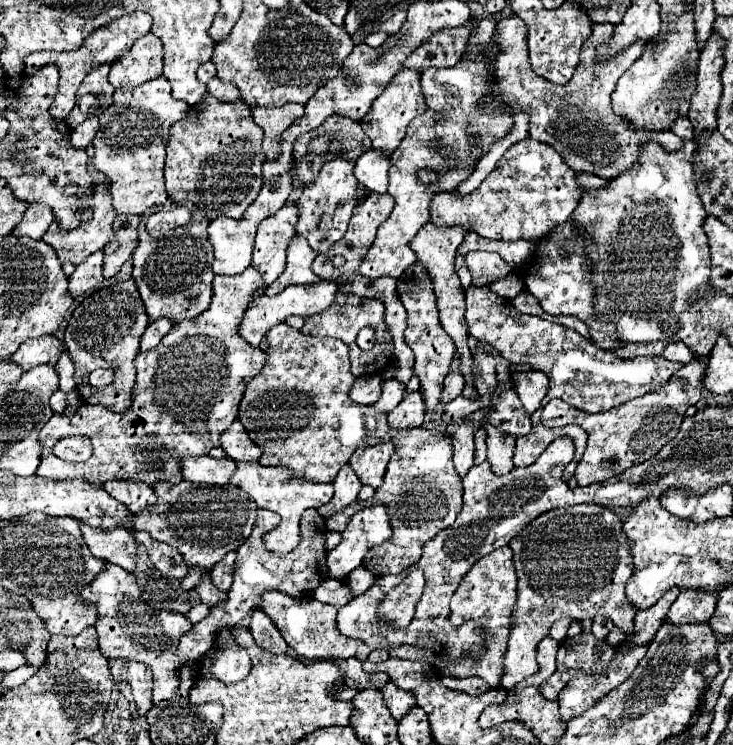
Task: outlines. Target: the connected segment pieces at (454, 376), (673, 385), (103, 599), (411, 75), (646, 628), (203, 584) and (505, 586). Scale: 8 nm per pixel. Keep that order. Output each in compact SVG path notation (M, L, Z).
M461 370L457 372L449 372L443 384L443 394L441 394L441 402L451 402L453 398L457 398L465 388L465 378L461 374Z
M695 356L689 364L685 364L673 378L669 378L669 384L661 390L643 394L641 398L633 398L613 410L607 412L581 412L573 406L569 406L563 400L551 400L541 410L541 422L545 426L565 426L565 424L579 424L587 434L587 450L575 470L575 478L579 486L589 486L593 482L605 482L621 472L625 472L629 466L649 460L653 454L657 454L673 436L677 436L677 430L683 422L683 414L689 406L697 404L705 394L705 360Z
M107 564L107 568L81 592L81 598L87 602L97 604L97 636L99 648L105 658L123 658L123 660L137 660L151 668L153 672L153 704L159 704L171 698L177 692L179 684L179 668L183 666L181 658L177 656L177 642L181 634L189 632L193 626L187 614L181 612L167 612L167 610L151 610L147 602L141 600L141 592L135 584L135 576L121 566Z
M401 70L399 74L395 74L393 82L389 82L381 98L373 102L369 114L365 114L365 118L361 120L363 132L371 138L371 148L381 152L385 158L389 158L391 152L401 144L409 122L425 112L425 96L421 94L419 80L421 80L419 70Z
M673 588L667 590L653 606L649 606L649 610L639 610L635 616L635 632L633 636L627 636L625 646L633 646L633 644L649 644L655 636L655 632L661 628L661 624L665 622L665 614L669 610L669 606L675 602L675 598L679 596L681 588Z
M207 574L207 576L197 584L197 590L195 590L195 592L199 594L201 602L207 605L216 605L227 599L227 594L225 592L219 592L219 590L213 586L209 574Z
M509 546L495 550L487 554L485 558L481 558L479 562L475 562L451 598L451 618L449 620L453 626L461 626L465 620L475 620L489 636L485 654L477 658L461 656L459 660L441 656L439 672L443 676L457 678L457 680L477 676L485 680L489 688L497 688L503 676L503 660L505 660L505 650L507 650L507 640L509 640L509 626L511 626L509 616L515 606L515 600L517 600L517 576L513 568L513 550Z

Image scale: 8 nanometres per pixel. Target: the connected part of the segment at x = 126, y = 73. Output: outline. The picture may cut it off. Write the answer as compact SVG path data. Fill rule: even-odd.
M145 34L131 50L111 64L109 82L115 88L135 88L157 76L163 66L163 42L153 34Z

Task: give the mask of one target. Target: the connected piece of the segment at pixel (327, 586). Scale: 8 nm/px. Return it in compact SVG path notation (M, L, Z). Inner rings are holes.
M327 578L327 580L323 580L323 582L311 592L311 598L341 608L343 604L347 604L347 602L351 600L351 594L349 594L349 590L347 590L339 580Z

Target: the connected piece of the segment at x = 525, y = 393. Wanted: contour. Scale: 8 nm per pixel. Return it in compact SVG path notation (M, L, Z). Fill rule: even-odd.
M529 370L527 374L521 374L515 380L515 390L523 402L525 412L531 416L535 410L539 410L541 400L547 396L549 380L545 378L545 374L541 374L537 370Z

